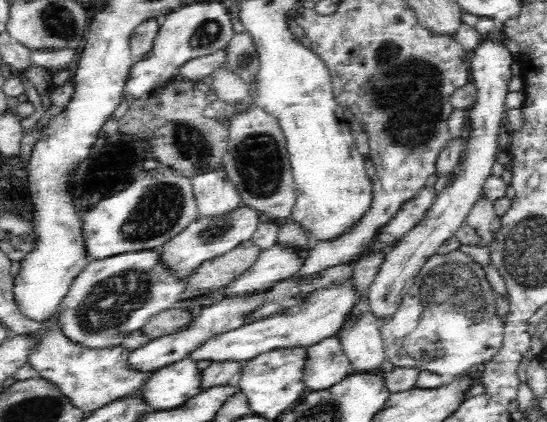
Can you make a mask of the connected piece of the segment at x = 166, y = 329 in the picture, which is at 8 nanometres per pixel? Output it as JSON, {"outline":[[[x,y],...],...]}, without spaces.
{"outline":[[[175,307],[158,313],[151,317],[141,330],[151,339],[155,340],[165,335],[174,335],[186,331],[195,320],[196,314],[191,311],[183,311]]]}

